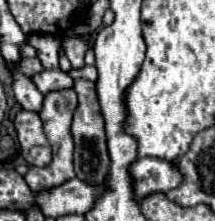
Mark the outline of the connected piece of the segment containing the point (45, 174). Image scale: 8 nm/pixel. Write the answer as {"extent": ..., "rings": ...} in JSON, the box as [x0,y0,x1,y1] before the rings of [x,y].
{"extent":[25,89,77,193],"rings":[[[73,89],[53,91],[53,93],[45,95],[43,109],[39,115],[41,115],[41,121],[45,127],[45,135],[47,135],[51,149],[53,149],[53,159],[51,159],[49,167],[29,167],[25,181],[33,193],[41,193],[41,191],[59,187],[61,183],[75,177],[75,171],[73,171],[73,137],[71,137],[71,119],[73,119],[75,107],[77,107],[77,93]]]}

